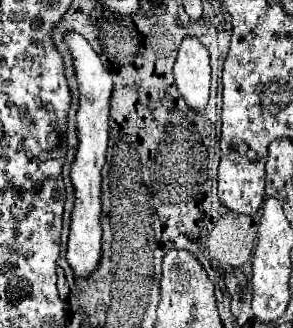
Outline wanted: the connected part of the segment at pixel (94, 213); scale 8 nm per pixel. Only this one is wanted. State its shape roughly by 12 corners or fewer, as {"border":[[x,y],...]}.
{"border":[[69,32],[81,102],[71,168],[67,262],[77,278],[101,260],[101,168],[111,72]]}

